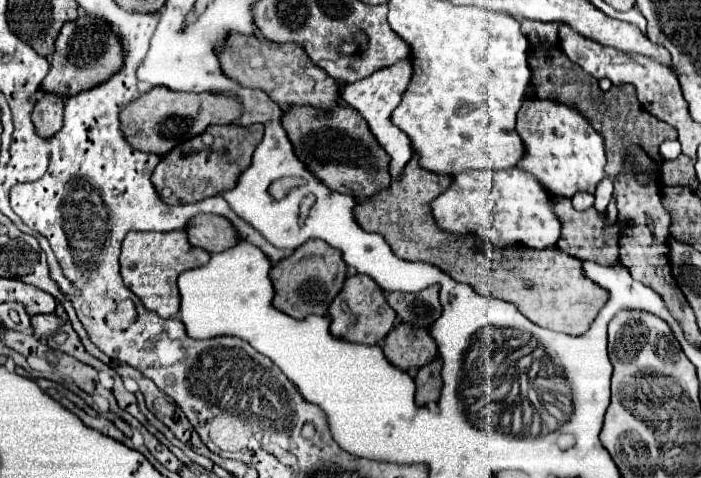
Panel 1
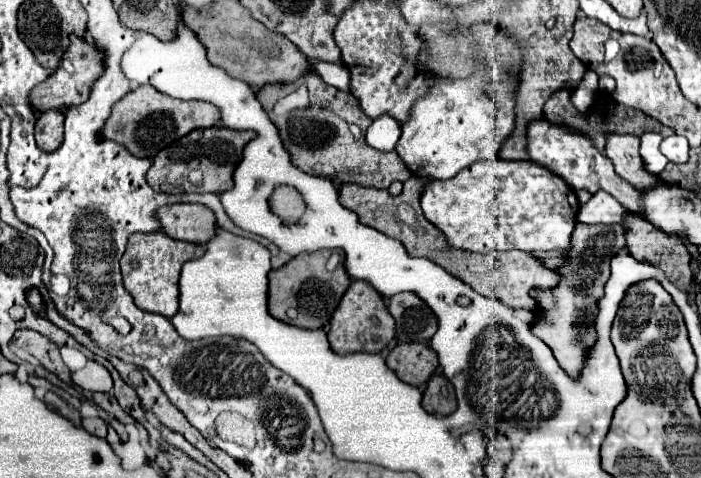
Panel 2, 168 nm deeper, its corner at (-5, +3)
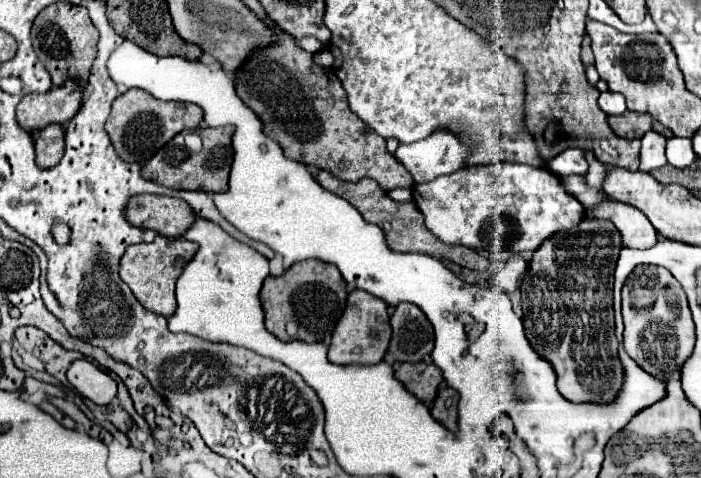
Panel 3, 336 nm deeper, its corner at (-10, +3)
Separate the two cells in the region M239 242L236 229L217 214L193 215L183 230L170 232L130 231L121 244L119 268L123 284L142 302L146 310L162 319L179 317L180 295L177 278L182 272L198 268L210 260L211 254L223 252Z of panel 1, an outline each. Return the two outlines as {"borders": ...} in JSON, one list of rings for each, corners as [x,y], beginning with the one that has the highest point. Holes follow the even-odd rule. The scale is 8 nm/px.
{"borders":[[[[217,214],[193,215],[193,218],[185,223],[183,232],[188,238],[189,245],[204,249],[210,254],[228,250],[239,242],[233,224]]],[[[183,230],[170,232],[130,231],[121,244],[119,268],[123,284],[142,302],[146,310],[162,319],[179,317],[180,295],[177,278],[182,272],[198,268],[210,260],[210,253],[189,245]]]]}

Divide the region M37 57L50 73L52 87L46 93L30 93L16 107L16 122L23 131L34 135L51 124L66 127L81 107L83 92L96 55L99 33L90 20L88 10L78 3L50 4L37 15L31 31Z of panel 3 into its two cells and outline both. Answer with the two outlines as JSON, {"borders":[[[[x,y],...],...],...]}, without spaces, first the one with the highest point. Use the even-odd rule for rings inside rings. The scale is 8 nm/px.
{"borders":[[[[78,3],[50,4],[37,15],[31,31],[31,41],[37,57],[50,73],[52,86],[62,87],[67,81],[78,82],[82,90],[88,85],[88,75],[96,55],[99,33],[90,20],[88,10]]],[[[69,80],[46,93],[27,94],[16,107],[16,122],[31,135],[51,124],[66,127],[81,107],[83,92],[78,82]]]]}

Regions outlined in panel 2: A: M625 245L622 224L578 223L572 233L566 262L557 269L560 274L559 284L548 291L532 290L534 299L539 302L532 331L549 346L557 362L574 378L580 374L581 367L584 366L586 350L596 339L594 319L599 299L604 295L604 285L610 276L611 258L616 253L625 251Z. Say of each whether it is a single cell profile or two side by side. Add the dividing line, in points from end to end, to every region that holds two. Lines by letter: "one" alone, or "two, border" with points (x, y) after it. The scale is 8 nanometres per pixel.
A: one

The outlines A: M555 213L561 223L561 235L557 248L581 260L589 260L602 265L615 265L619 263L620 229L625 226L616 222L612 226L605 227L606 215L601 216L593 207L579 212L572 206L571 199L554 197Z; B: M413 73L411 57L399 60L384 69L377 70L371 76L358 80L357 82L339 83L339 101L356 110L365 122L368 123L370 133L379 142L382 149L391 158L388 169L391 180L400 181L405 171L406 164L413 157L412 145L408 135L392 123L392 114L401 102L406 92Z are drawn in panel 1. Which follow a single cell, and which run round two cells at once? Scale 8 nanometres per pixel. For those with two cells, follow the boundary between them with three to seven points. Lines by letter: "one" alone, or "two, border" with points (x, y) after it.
A: one
B: one

